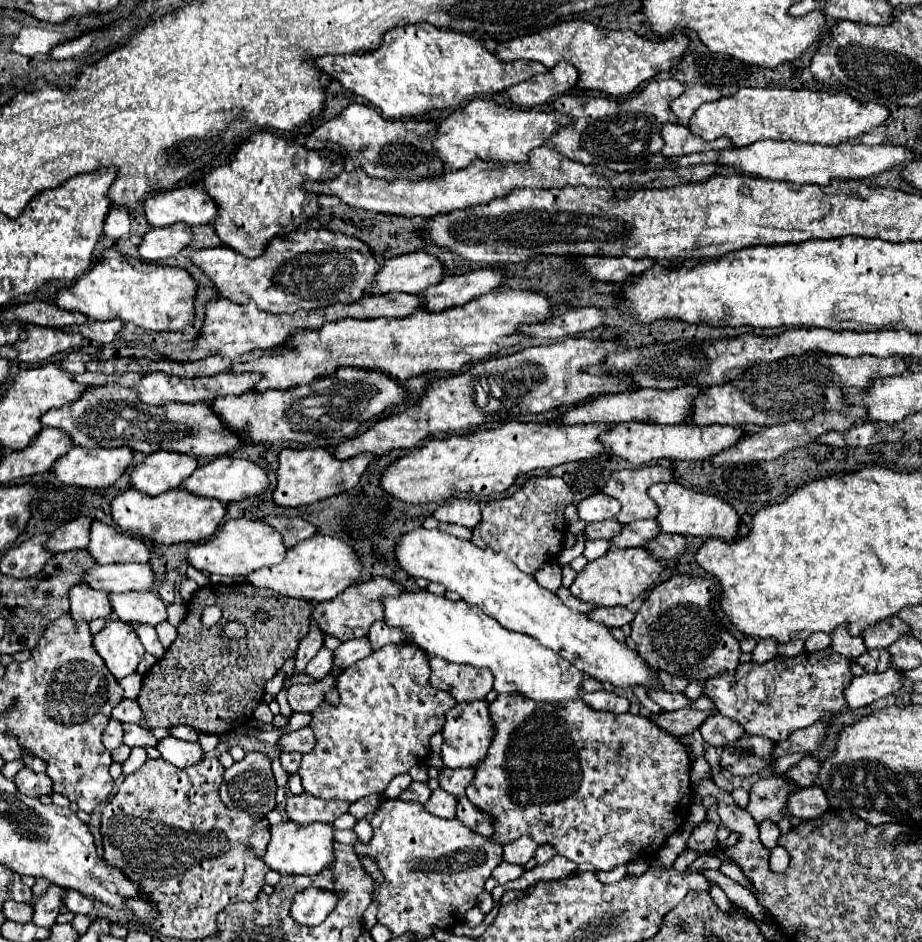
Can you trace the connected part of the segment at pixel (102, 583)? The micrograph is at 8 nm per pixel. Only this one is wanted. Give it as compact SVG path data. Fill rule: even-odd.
M93 563L83 573L83 583L91 589L105 593L125 591L149 591L155 583L155 575L149 565L127 563L127 565L99 565Z

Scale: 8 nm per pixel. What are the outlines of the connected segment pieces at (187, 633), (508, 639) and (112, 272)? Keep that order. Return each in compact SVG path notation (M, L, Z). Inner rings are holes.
M211 583L211 585L207 585L207 587L197 589L197 591L193 593L191 601L187 603L187 615L185 615L185 619L183 619L183 621L179 623L179 627L177 627L177 629L179 629L179 637L173 641L173 645L167 649L167 653L143 675L141 691L139 691L139 695L137 695L137 703L139 703L139 707L141 707L141 711L143 711L143 719L139 721L139 725L157 725L157 721L161 721L161 727L189 725L189 727L193 727L195 731L213 733L213 735L231 733L231 731L241 729L245 723L249 723L249 719L253 717L253 711L255 711L255 709L259 707L259 703L263 701L265 681L271 679L271 677L283 667L283 663L295 655L301 637L305 637L305 633L309 631L309 617L311 617L313 605L315 605L315 603L311 603L311 601L293 601L293 597L285 597L285 595L281 595L281 593L273 593L271 589L257 589L257 587L249 585L249 583L233 583L233 585L213 585L213 583ZM207 605L217 605L217 607L223 611L221 619L219 619L211 629L203 629L201 623L199 623L199 615L201 615L201 611L203 611ZM261 611L267 613L267 621L265 621L265 623L259 623L259 621L257 621L257 613L261 613ZM231 621L237 621L237 623L243 623L243 625L245 625L247 637L245 637L243 641L227 641L227 639L223 639L223 625L227 625L227 623L231 623Z
M427 589L403 591L395 597L383 597L381 605L385 611L385 619L383 619L385 625L399 627L403 631L403 635L407 635L415 645L425 649L429 655L443 657L449 663L491 669L491 673L495 677L497 693L525 693L527 697L533 697L535 701L565 701L565 699L573 699L573 697L581 695L583 673L575 665L571 665L569 661L565 661L563 657L553 653L551 649L545 649L537 639L501 627L499 621L485 615L477 605L469 605L463 599L451 601L445 595L435 595Z
M115 249L101 253L99 261L71 287L57 289L55 303L67 311L79 311L89 319L121 319L145 331L177 331L193 321L193 295L197 283L181 267L167 267L123 257Z

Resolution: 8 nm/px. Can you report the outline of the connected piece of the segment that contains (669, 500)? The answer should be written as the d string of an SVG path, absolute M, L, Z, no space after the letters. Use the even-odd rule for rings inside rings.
M657 483L657 485L651 485L647 491L649 491L649 497L655 501L655 505L659 507L657 523L661 531L679 533L679 535L695 535L695 537L715 537L721 541L735 539L739 517L727 501L715 495L695 493L679 483Z

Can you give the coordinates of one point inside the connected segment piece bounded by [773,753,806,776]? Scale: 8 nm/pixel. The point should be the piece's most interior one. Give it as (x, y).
(783, 763)

